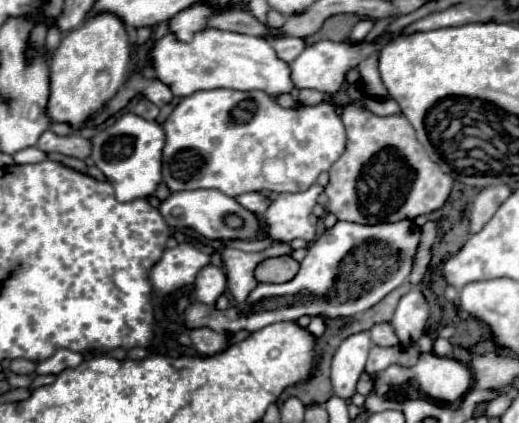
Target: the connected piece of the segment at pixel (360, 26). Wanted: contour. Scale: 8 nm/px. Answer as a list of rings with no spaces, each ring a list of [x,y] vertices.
[[[363,18],[363,20],[359,20],[357,24],[355,24],[355,28],[353,28],[353,32],[351,32],[351,40],[353,42],[357,42],[357,40],[363,40],[369,32],[371,32],[371,28],[373,28],[373,20],[369,20],[369,18]]]

